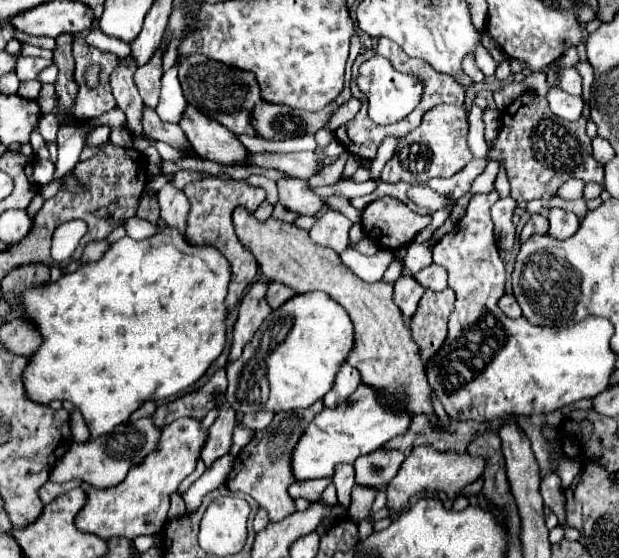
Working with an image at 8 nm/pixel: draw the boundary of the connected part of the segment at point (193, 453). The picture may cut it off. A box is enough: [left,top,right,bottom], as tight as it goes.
[76,418,206,540]

